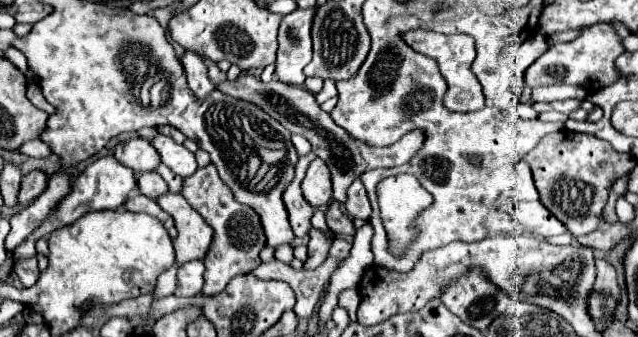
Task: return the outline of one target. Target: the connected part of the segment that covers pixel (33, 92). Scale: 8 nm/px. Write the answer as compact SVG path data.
M31 82L31 84L29 84L29 88L27 88L27 98L29 98L37 108L45 110L47 114L55 114L55 112L57 112L57 110L55 110L55 106L51 106L51 104L45 100L45 96L41 94L41 88L39 88L35 82Z

